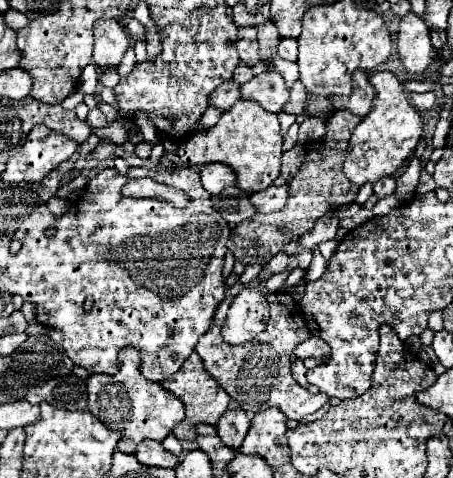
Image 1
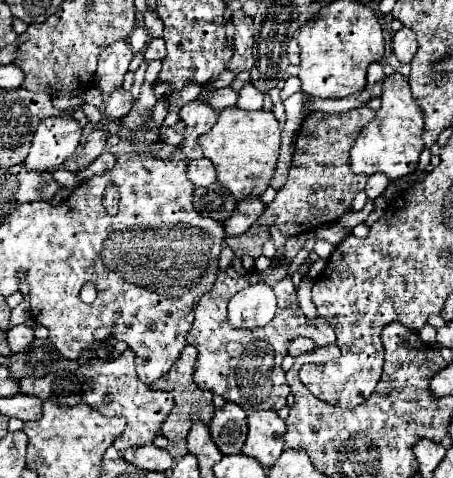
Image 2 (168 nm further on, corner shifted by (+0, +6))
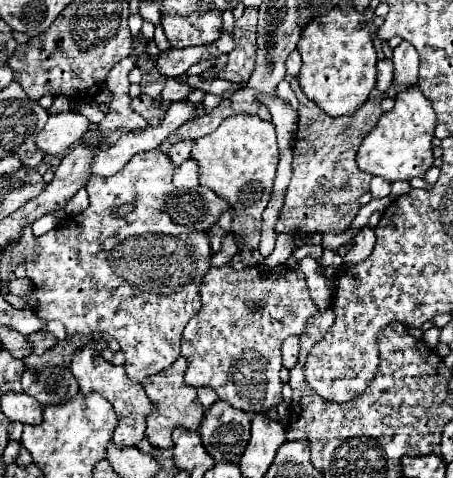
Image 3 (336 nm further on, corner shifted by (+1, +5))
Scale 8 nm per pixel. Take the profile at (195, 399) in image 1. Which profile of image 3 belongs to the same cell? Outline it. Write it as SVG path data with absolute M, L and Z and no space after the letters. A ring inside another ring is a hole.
M179 356L169 370L161 370L161 374L155 374L153 378L147 378L143 384L153 410L147 414L147 428L145 428L145 438L149 440L151 446L155 448L171 448L171 432L175 428L185 428L185 430L197 430L201 420L203 420L203 406L197 400L197 390L189 384L185 384L183 374L187 370L187 360Z

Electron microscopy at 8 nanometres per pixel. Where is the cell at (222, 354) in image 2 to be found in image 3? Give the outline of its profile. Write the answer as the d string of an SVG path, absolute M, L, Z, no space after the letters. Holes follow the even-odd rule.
M229 266L211 268L201 284L201 310L185 326L181 338L181 356L189 362L185 382L201 388L213 388L221 400L245 412L257 412L279 404L281 400L281 342L287 336L299 336L309 316L317 312L315 302L309 296L305 274L301 270L289 270L287 266L253 266L245 270L233 270ZM253 304L261 308L261 314L249 310Z

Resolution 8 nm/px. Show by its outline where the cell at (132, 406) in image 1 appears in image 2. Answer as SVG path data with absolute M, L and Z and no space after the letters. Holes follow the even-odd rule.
M126 349L120 357L102 361L92 359L84 377L82 377L82 393L90 407L100 411L102 415L114 417L120 415L126 419L126 429L122 433L122 439L128 445L148 445L154 441L154 437L160 435L160 427L170 415L174 407L174 399L166 391L154 391L146 383L142 383L134 369L134 353Z

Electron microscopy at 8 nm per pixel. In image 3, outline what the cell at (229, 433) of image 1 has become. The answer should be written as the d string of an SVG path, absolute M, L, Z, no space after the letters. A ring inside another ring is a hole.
M217 400L205 410L199 426L201 442L215 462L239 462L249 442L251 418L243 410Z

